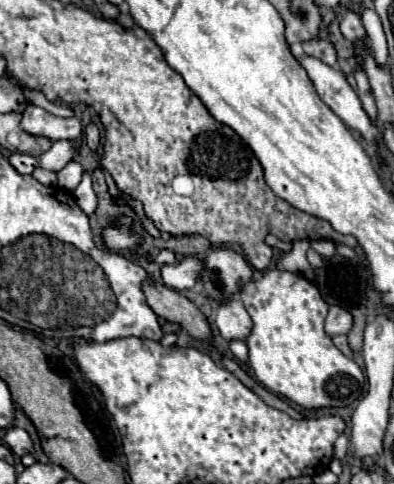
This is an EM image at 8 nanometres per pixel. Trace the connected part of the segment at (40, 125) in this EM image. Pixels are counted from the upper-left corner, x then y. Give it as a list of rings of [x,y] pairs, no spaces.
[[[27,105],[27,111],[23,111],[21,127],[31,135],[41,135],[51,141],[65,139],[65,141],[71,141],[77,149],[81,147],[83,127],[75,117],[63,119],[63,117],[55,117],[47,113],[45,109],[37,105]]]

